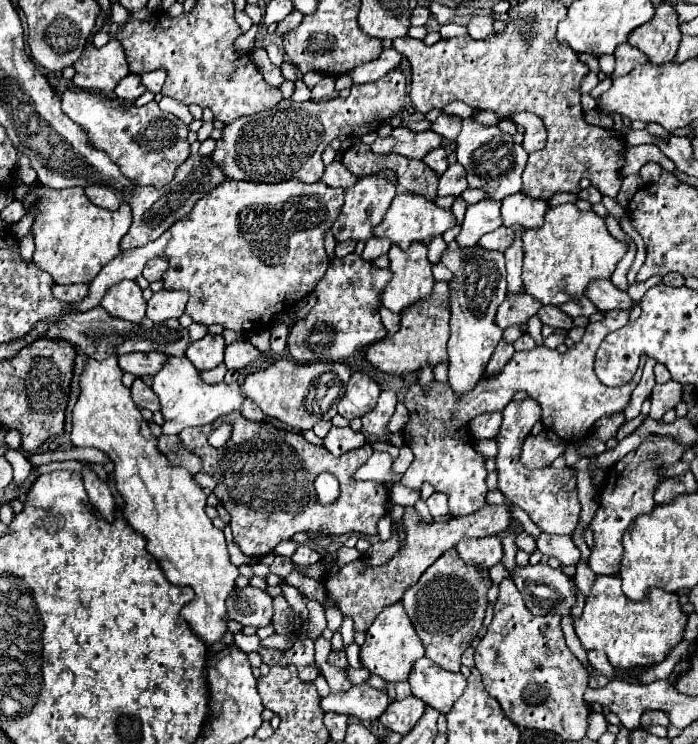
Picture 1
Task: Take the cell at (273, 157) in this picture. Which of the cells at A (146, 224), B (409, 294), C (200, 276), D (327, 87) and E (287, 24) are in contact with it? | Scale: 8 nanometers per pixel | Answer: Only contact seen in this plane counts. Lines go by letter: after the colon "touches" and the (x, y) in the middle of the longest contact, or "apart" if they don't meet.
A: touches (218, 166)
B: apart
C: touches (275, 182)
D: touches (321, 99)
E: apart

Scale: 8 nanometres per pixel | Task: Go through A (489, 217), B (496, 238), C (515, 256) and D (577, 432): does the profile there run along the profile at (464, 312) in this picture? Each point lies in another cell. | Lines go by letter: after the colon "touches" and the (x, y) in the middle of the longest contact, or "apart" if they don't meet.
A: touches (468, 246)
B: touches (489, 249)
C: touches (506, 272)
D: touches (464, 392)

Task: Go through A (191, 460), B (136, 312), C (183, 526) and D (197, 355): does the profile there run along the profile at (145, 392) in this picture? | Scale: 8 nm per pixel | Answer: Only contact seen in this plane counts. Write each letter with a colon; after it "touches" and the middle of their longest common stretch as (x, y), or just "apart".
A: apart
B: apart
C: touches (133, 400)
D: apart

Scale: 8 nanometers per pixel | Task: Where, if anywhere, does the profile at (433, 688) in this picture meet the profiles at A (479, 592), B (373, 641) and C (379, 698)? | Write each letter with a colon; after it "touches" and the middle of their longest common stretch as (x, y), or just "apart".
A: touches (440, 665)
B: touches (412, 667)
C: apart

